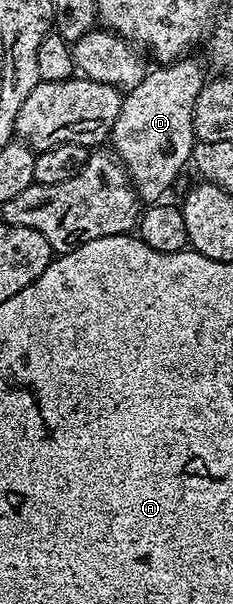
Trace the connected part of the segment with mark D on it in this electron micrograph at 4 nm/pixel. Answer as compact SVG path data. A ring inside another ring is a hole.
M182 58L179 60L174 60L172 64L166 64L164 66L154 67L144 78L143 82L139 82L139 86L128 89L124 93L121 109L119 110L119 118L115 118L115 126L111 133L111 148L115 153L118 160L121 161L121 165L125 167L125 172L129 176L129 181L133 183L133 191L137 193L138 197L145 202L157 202L162 199L161 196L173 183L177 180L177 175L184 170L185 164L187 165L192 161L193 158L193 145L195 143L195 137L193 134L193 101L196 100L197 95L201 93L201 87L207 82L207 75L205 76L206 65L199 61L193 60L194 58Z

